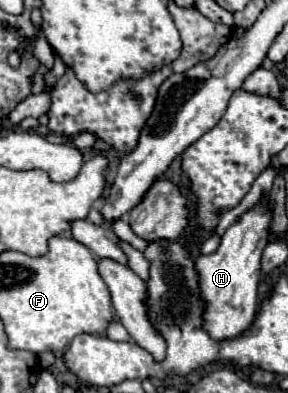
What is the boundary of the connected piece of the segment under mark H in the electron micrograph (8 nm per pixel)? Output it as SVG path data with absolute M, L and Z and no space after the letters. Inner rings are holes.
M264 193L262 201L244 211L234 225L226 229L218 249L210 255L196 257L196 269L200 273L200 289L206 301L204 329L212 339L228 339L240 335L254 319L258 305L260 283L260 259L266 243L270 241L270 203Z

